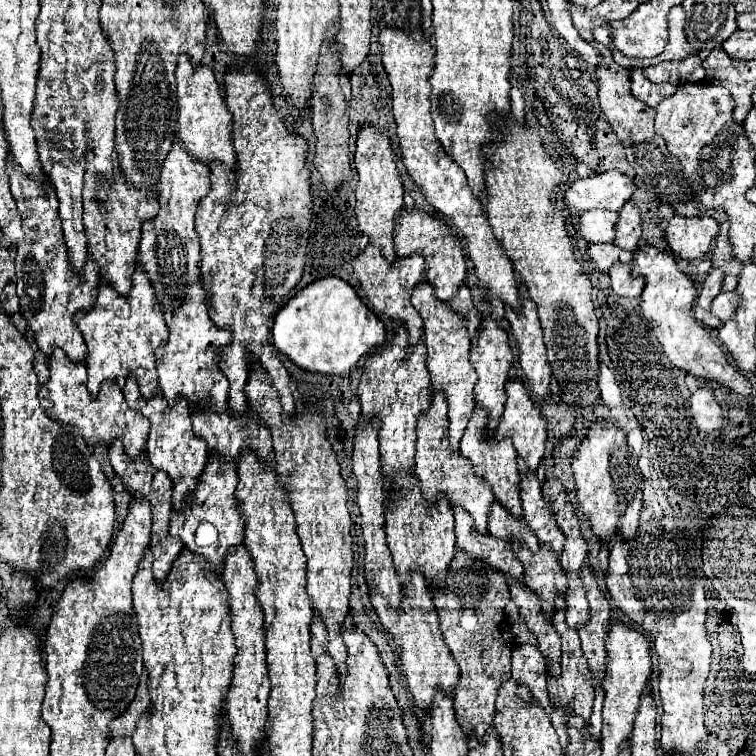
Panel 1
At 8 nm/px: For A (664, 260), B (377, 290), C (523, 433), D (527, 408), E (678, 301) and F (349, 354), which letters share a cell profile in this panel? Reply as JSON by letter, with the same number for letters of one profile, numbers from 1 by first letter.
{"A":1,"B":2,"C":3,"D":3,"E":1,"F":4}

